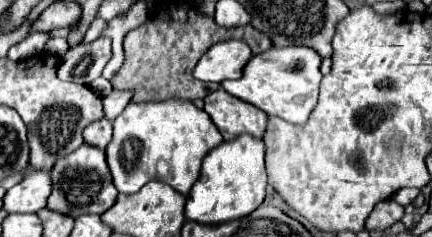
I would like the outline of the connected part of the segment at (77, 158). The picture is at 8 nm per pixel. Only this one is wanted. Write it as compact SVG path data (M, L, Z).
M82 144L76 152L58 158L50 174L52 174L54 188L46 206L54 212L62 212L64 216L70 216L70 218L78 218L82 214L104 214L116 202L118 192L112 184L104 150L100 148Z

